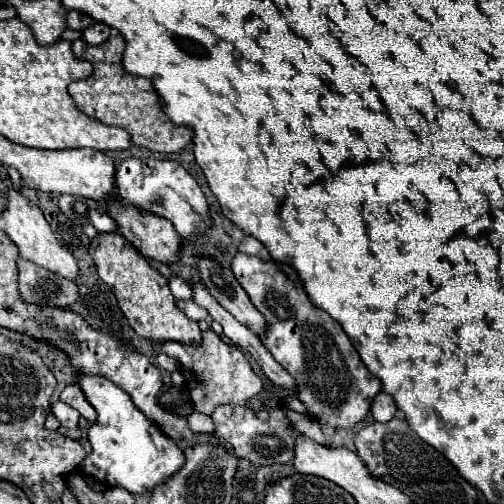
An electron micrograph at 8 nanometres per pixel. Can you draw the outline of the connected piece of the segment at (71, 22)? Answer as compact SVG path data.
M71 10L71 12L67 14L67 26L73 28L73 30L85 30L85 28L89 28L91 24L93 24L93 18L87 16L87 14L81 14L81 12L77 12L77 10Z

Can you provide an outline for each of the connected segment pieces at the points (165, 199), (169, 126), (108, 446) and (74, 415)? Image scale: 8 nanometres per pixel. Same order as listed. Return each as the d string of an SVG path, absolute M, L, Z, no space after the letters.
M127 158L117 166L117 194L157 216L167 218L179 236L191 238L193 234L201 234L209 226L207 200L193 180L193 176L175 160L155 160L155 158Z
M113 34L107 42L99 46L91 46L83 38L73 42L73 54L77 58L93 60L93 74L85 80L69 84L69 94L73 96L77 110L103 124L127 130L131 134L131 142L137 146L161 154L183 150L193 140L193 130L189 126L177 126L169 120L169 116L165 114L163 100L149 78L141 78L123 68L123 50L125 38L121 34Z
M79 376L77 382L97 410L97 420L87 432L91 454L87 454L81 462L81 470L87 478L97 478L107 488L119 486L131 494L145 494L165 482L185 464L181 448L169 436L165 436L155 422L145 418L145 414L131 402L129 394L121 386L101 376Z
M55 402L55 404L51 404L51 412L61 422L61 426L65 426L67 430L75 430L77 428L77 420L79 420L79 412L77 410L69 408L63 402Z

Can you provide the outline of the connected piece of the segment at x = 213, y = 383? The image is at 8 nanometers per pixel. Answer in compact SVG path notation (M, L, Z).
M213 330L203 332L203 340L197 346L183 346L179 342L165 342L159 346L161 352L167 352L181 362L181 372L185 376L185 384L191 390L191 398L195 410L203 414L211 414L219 404L247 404L261 390L261 378L253 372L245 354L231 344L225 344Z

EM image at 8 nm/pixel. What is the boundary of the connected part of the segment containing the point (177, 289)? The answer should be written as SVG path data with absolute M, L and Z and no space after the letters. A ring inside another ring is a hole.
M171 276L171 278L169 278L169 288L171 288L171 293L177 300L193 298L193 296L191 296L191 286L189 286L185 280L173 280L173 276Z

